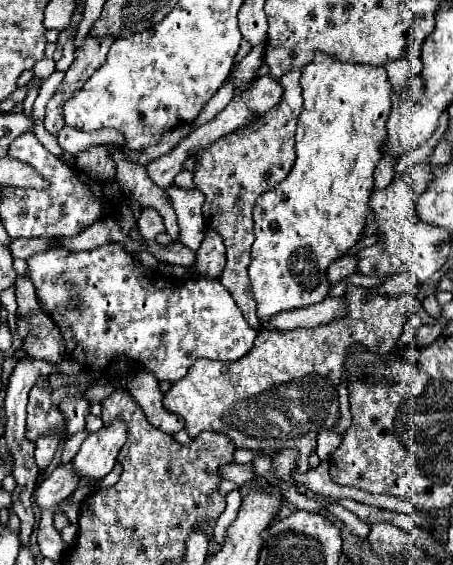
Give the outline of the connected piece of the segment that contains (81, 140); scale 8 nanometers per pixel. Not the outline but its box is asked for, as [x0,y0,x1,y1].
[56,127,124,155]

